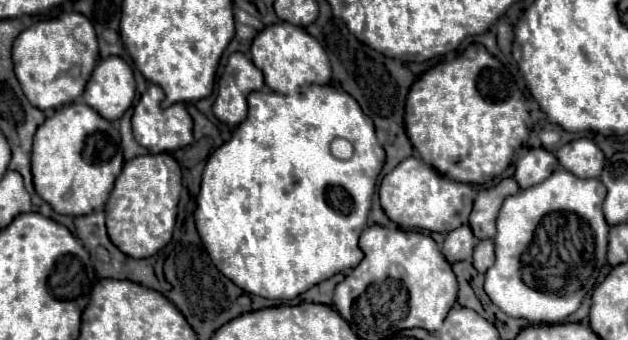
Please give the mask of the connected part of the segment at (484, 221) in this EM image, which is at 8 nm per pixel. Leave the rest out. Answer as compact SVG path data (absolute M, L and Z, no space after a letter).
M513 177L499 181L491 189L481 189L475 197L473 213L469 217L471 229L477 239L493 239L495 237L495 219L503 205L503 199L519 193L519 185Z

